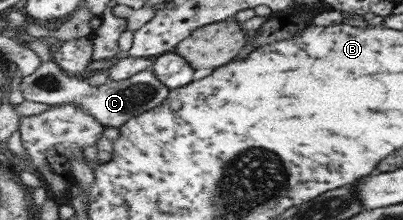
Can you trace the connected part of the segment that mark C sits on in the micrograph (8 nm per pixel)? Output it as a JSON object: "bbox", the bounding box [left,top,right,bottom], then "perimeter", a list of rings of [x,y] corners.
{"bbox":[19,60,171,127],"perimeter":[[[54,60],[42,63],[34,73],[24,76],[19,84],[20,92],[26,100],[50,105],[76,105],[80,106],[105,126],[120,127],[130,118],[140,116],[156,106],[160,106],[171,91],[153,69],[142,70],[121,81],[108,81],[102,85],[92,85],[86,75],[71,75],[62,69]]]}

